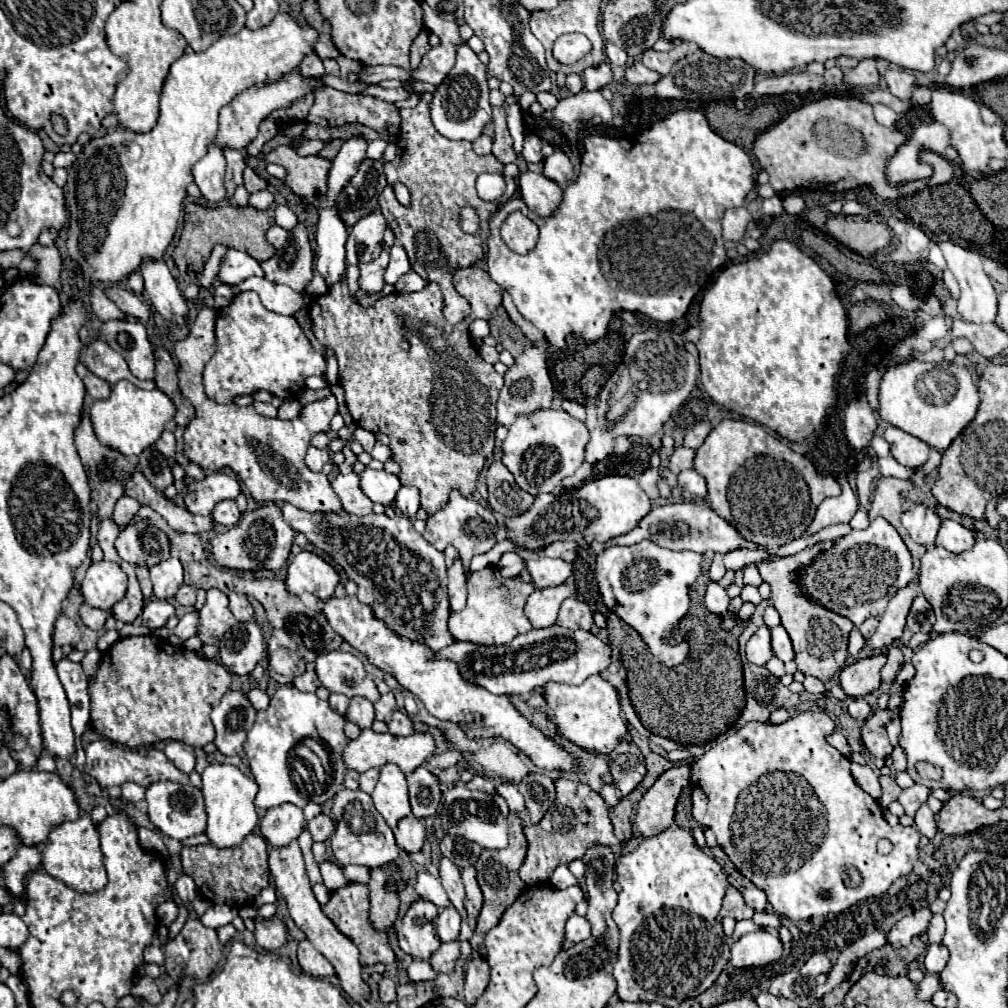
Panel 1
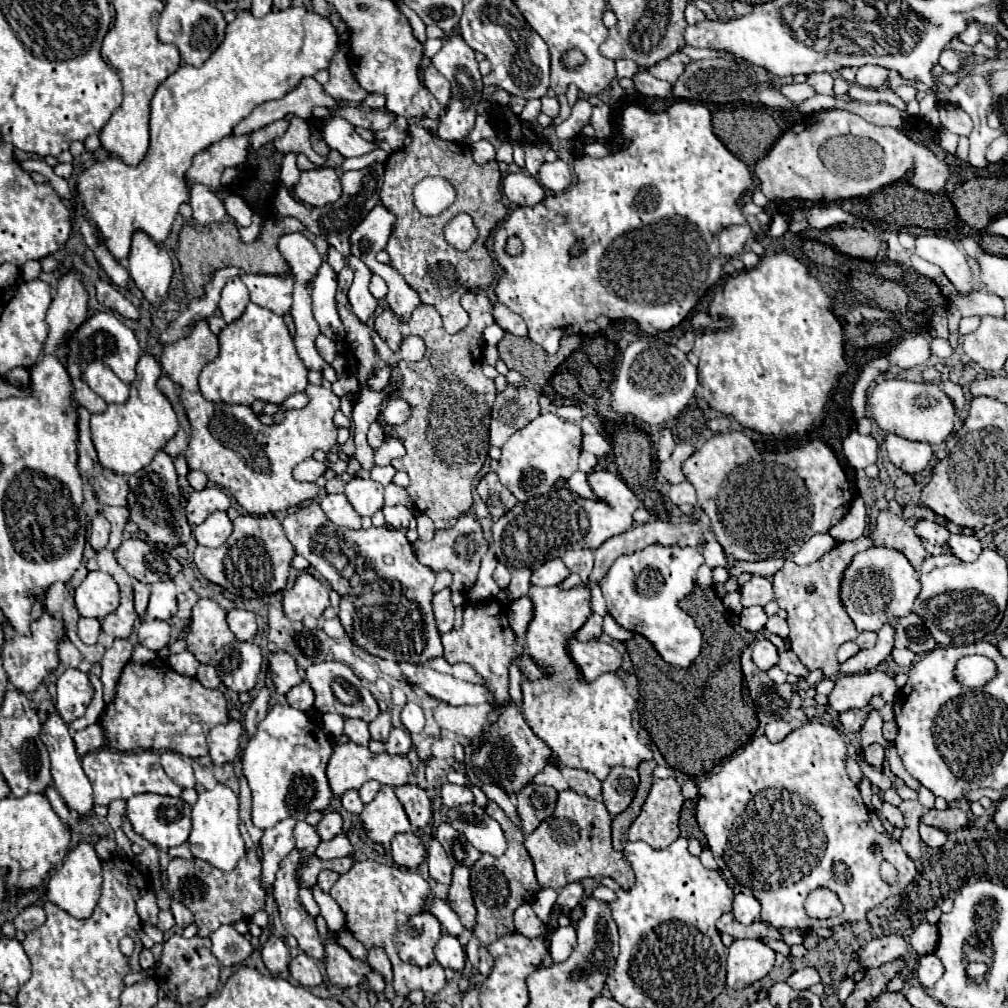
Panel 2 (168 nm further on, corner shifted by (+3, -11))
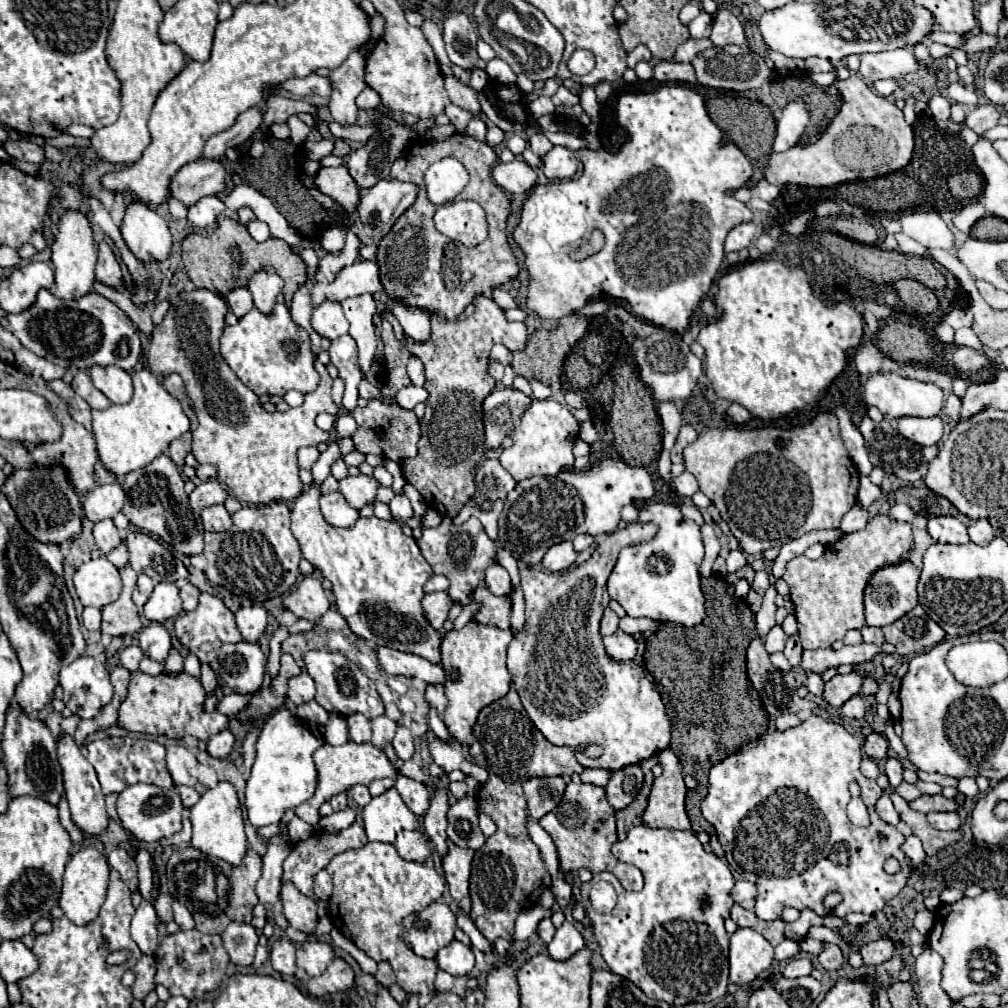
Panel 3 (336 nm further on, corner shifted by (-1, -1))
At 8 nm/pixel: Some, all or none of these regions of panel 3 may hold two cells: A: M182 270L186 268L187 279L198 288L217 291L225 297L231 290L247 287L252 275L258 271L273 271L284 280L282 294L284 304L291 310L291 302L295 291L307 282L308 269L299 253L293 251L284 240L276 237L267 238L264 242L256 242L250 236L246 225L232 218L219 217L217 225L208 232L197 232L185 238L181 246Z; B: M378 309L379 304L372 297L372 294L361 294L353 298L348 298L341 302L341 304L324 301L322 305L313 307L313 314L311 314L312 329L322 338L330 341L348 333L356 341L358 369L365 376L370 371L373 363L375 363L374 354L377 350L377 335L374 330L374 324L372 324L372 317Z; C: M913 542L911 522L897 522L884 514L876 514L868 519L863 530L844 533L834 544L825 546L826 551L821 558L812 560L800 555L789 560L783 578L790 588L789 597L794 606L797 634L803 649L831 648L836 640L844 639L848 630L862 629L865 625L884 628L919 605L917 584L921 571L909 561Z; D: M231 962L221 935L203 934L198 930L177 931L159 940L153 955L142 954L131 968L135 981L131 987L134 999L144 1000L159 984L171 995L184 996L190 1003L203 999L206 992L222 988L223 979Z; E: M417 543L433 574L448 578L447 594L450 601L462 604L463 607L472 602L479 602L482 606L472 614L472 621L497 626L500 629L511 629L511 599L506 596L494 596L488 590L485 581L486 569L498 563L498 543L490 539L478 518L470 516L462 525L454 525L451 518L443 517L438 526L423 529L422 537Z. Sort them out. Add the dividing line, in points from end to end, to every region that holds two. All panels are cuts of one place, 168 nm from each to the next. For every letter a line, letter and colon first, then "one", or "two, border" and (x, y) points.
A: one
B: two, border (341, 304), (341, 310), (348, 322), (348, 332)
C: two, border (908, 561), (883, 566), (870, 577), (863, 592), (864, 621), (866, 624)
D: two, border (153, 955), (155, 966), (153, 983), (155, 985)
E: one

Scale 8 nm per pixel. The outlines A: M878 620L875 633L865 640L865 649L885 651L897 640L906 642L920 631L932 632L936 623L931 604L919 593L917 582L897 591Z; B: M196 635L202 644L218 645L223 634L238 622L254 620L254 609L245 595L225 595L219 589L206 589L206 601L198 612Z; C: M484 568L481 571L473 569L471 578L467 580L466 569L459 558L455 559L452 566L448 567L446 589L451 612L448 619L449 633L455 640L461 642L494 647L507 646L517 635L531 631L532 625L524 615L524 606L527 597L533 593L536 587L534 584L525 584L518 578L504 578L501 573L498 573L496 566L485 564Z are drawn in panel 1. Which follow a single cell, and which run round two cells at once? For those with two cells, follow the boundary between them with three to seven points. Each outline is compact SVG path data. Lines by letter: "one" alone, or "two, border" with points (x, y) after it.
A: two, border (918, 593), (913, 597), (906, 615), (901, 635), (902, 640)
B: two, border (228, 595), (228, 608), (237, 622)
C: two, border (468, 580), (466, 582), (465, 605), (459, 611), (451, 613)

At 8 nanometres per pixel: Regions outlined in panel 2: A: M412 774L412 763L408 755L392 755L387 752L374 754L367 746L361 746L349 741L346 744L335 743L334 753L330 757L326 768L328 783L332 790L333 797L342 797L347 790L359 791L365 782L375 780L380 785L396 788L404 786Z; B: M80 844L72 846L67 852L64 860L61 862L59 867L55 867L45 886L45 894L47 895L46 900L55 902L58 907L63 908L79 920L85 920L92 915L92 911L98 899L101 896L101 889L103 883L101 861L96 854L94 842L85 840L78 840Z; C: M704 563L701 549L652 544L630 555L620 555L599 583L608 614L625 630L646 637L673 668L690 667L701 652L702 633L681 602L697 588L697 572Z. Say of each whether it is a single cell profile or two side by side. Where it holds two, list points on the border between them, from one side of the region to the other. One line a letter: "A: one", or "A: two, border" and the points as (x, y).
A: one
B: one
C: one

